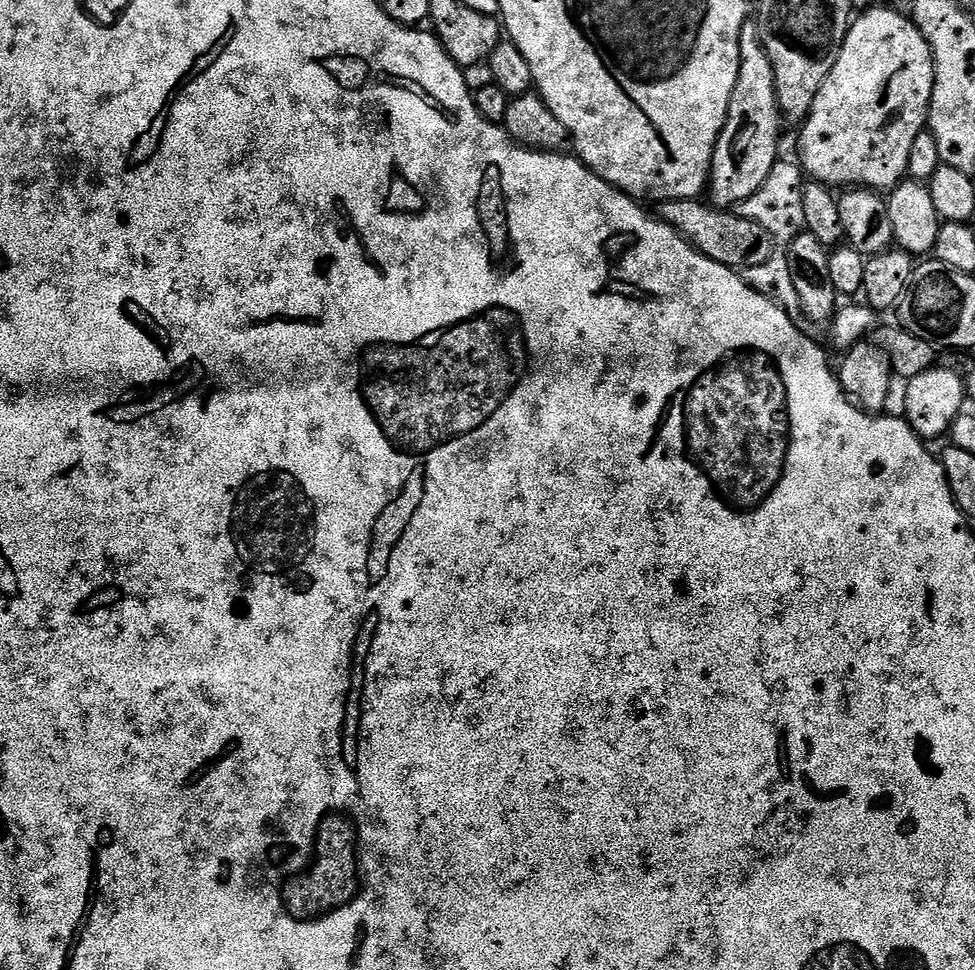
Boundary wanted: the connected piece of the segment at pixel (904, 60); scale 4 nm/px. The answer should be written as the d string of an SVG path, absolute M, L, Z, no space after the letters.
M890 6L861 11L848 25L834 70L803 121L798 155L803 171L818 184L895 188L907 177L914 138L925 131L933 90L934 58L916 23Z

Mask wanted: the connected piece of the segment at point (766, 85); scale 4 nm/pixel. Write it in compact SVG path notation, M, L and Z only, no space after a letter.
M745 23L740 35L740 69L734 94L730 94L728 120L712 155L712 170L708 177L711 203L725 210L739 206L766 182L766 174L778 159L782 113L776 100L776 83L770 58L760 41L755 23Z

